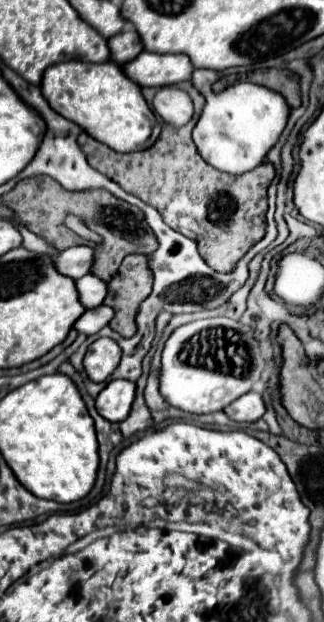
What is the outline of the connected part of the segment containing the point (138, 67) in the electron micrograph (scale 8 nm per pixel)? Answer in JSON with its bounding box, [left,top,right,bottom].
[122,51,194,87]

